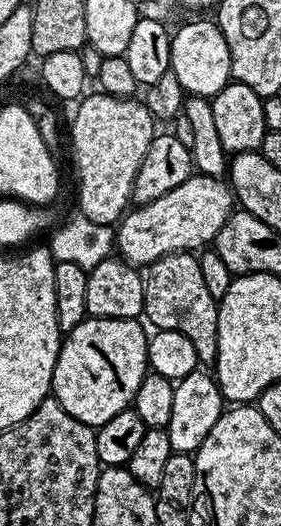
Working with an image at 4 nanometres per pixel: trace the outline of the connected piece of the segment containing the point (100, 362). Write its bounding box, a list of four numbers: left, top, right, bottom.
[51,318,150,428]

